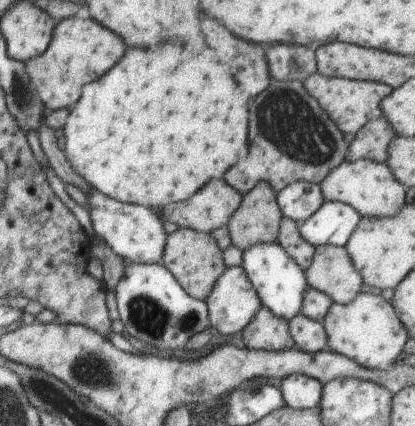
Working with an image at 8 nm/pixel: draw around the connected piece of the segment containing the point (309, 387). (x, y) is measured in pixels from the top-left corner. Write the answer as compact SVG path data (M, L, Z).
M290 375L282 379L281 389L288 407L309 409L320 403L324 385L314 377Z

